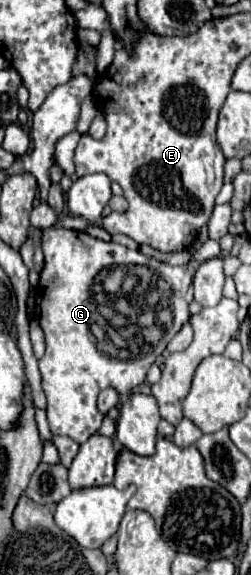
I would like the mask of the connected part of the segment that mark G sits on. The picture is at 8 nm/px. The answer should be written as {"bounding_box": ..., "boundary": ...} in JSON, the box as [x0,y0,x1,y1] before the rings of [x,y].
{"bounding_box":[34,227,192,444],"boundary":[[[62,227],[44,229],[42,251],[44,251],[44,269],[40,273],[40,283],[36,287],[34,301],[36,301],[36,319],[38,319],[38,323],[40,323],[40,327],[44,329],[44,335],[46,335],[46,353],[40,359],[40,373],[42,373],[42,379],[44,379],[44,393],[46,393],[46,399],[48,399],[48,405],[46,405],[48,423],[50,423],[52,435],[66,435],[66,437],[72,437],[74,441],[82,444],[95,434],[102,424],[102,414],[98,413],[98,409],[96,409],[98,393],[106,387],[114,387],[116,391],[120,391],[124,395],[132,393],[138,385],[142,385],[146,381],[150,365],[158,359],[158,355],[162,355],[168,341],[188,321],[190,313],[188,313],[188,303],[184,301],[184,295],[186,295],[186,291],[192,283],[192,275],[190,275],[188,267],[172,267],[168,263],[154,261],[152,257],[144,255],[142,251],[132,251],[132,249],[128,249],[124,245],[118,245],[118,243],[112,243],[112,241],[106,243],[106,241],[94,239],[84,231],[72,231],[72,229],[62,229]]]}

